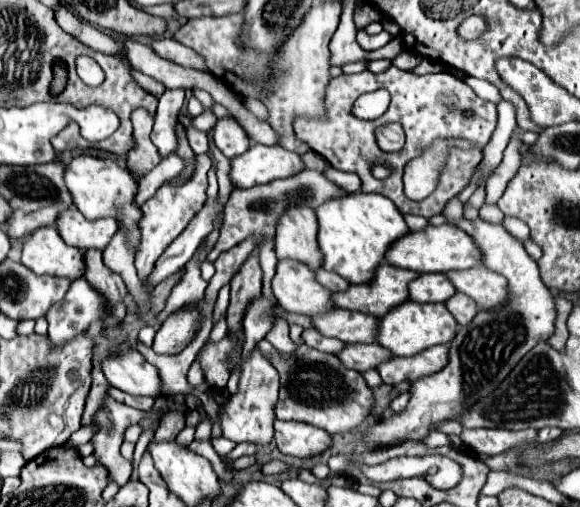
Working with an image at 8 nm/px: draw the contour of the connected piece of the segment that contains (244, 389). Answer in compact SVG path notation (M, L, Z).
M254 348L250 352L250 356L246 358L246 362L242 364L240 370L240 382L238 382L238 392L232 394L220 408L218 414L218 422L222 428L222 436L240 444L240 442L252 442L256 446L264 446L270 444L272 436L274 436L274 406L278 400L278 386L280 386L280 378L276 378L278 372L274 370L274 366L270 362L266 362L266 356L262 356L262 352L258 348Z

